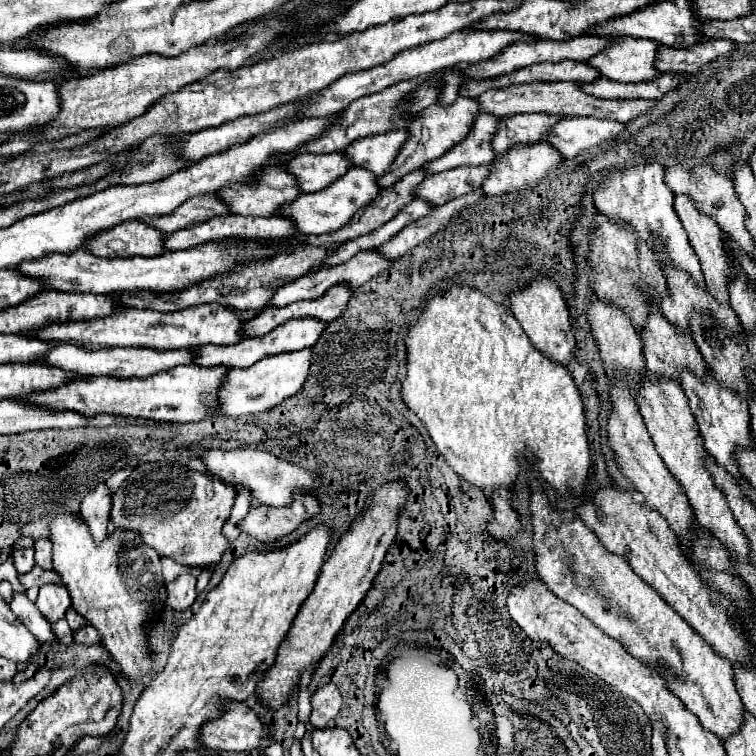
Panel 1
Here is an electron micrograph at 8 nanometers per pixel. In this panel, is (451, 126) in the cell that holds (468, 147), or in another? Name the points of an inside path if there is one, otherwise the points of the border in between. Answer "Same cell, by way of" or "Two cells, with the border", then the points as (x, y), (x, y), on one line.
Two cells, with the border (429, 162), (438, 159), (446, 151), (449, 151), (450, 147), (459, 143), (463, 136), (470, 132), (470, 127), (474, 124), (476, 117), (480, 115)

